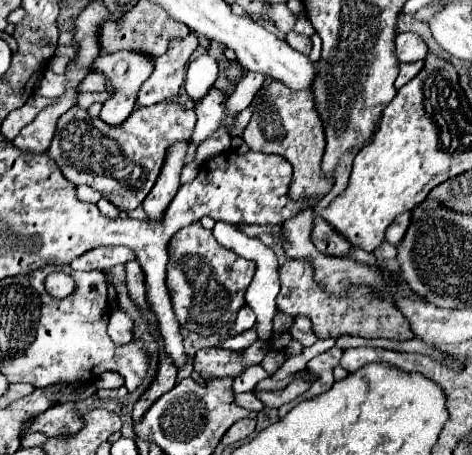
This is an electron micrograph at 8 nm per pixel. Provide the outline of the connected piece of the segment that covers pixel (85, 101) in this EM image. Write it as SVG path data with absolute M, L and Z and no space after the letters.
M102 91L102 93L82 93L78 95L78 107L88 109L92 103L106 103L110 99L110 91Z

